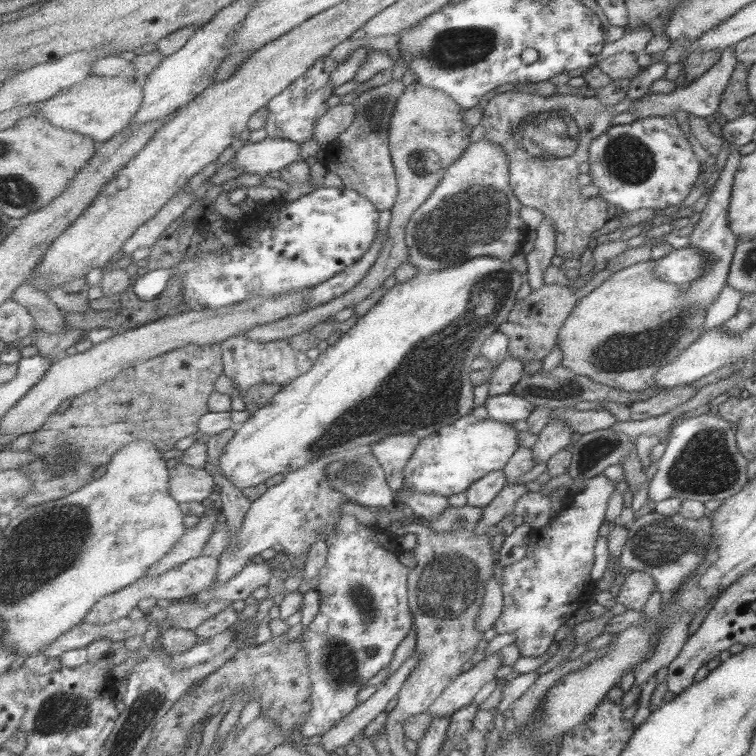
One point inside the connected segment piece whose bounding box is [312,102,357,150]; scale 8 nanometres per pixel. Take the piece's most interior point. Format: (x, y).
(328, 129)

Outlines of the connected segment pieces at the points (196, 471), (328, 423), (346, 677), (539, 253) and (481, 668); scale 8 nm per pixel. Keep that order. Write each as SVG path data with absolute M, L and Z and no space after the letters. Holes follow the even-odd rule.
M182 460L172 468L172 494L177 502L199 501L211 498L216 481L206 468L189 467Z
M489 256L473 258L472 260L465 262L463 265L453 266L452 268L447 268L441 271L421 271L417 276L413 277L407 282L397 282L391 289L387 290L385 296L383 296L383 298L381 298L381 300L365 316L360 317L360 320L357 321L357 324L355 324L351 330L347 331L336 343L329 346L328 349L325 349L325 351L319 354L311 371L309 371L307 374L303 374L303 376L296 378L296 380L291 384L283 387L281 392L277 393L276 397L273 398L272 403L270 403L268 406L265 406L264 408L261 408L255 415L250 416L250 418L247 419L244 424L239 426L239 430L236 432L235 436L231 438L231 442L225 446L225 452L223 452L223 456L219 458L219 467L223 469L225 476L229 477L229 480L233 481L235 486L245 490L245 488L251 488L251 486L257 486L257 484L263 484L263 482L267 482L267 478L271 478L271 476L275 476L275 474L287 475L289 472L295 472L295 470L299 470L300 468L307 466L309 462L313 462L313 460L327 460L327 464L329 464L329 462L334 462L337 460L338 456L344 456L348 451L353 450L353 448L369 448L371 444L375 444L375 442L381 442L383 438L387 438L387 436L391 436L391 434L417 434L419 438L423 439L433 433L436 433L445 425L453 424L455 421L460 420L464 416L467 416L469 413L471 413L471 411L474 410L473 406L475 406L475 394L473 394L473 382L471 382L471 372L473 372L471 369L471 364L475 362L475 358L482 356L482 349L484 348L483 342L487 342L488 338L491 337L493 333L498 331L497 325L501 324L501 322L507 318L507 313L511 311L513 305L517 304L517 290L519 289L520 283L521 274L517 273L511 268L509 261L501 261ZM493 272L509 272L509 278L511 278L511 290L509 290L509 286L505 286L505 282L489 282L489 274L493 276Z
M343 514L341 520L337 521L337 533L335 537L326 540L328 545L328 556L325 565L319 573L317 592L320 596L320 607L314 621L308 626L308 629L299 638L304 643L304 650L309 653L308 666L312 678L312 700L313 712L309 715L309 720L305 721L305 725L301 729L301 735L304 739L312 736L323 736L329 730L332 730L333 725L345 718L347 714L351 714L353 710L360 706L357 694L361 692L361 688L367 687L369 680L373 676L377 676L385 667L389 667L396 657L396 651L400 649L401 642L404 642L415 626L415 619L412 608L409 605L409 576L411 574L411 566L405 565L400 555L404 554L395 536L389 535L386 531L382 531L375 526L367 526L361 523L355 515Z
M545 217L539 226L532 232L534 247L529 254L525 254L527 262L527 283L533 291L542 285L542 276L545 268L550 266L550 260L554 256L555 237L553 237L553 221Z
M490 654L472 669L461 674L451 686L445 688L443 694L427 708L426 712L433 714L433 717L447 716L471 704L483 687L495 682L495 673L503 666L500 665L497 655Z

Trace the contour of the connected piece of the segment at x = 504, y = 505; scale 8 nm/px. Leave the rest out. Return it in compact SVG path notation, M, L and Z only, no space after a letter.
M506 484L497 494L489 506L484 507L483 517L474 528L477 535L490 535L495 531L495 524L512 512L517 498L523 496L527 491L525 484Z

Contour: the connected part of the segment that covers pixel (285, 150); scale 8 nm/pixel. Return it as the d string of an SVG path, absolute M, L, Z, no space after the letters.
M253 136L238 146L239 150L233 157L234 168L246 174L265 176L302 161L300 145L285 138Z

